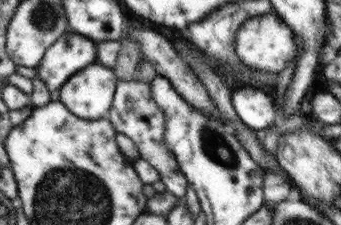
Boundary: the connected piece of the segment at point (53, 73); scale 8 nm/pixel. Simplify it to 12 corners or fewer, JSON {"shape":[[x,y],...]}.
{"shape":[[59,37],[35,68],[53,92],[97,62],[97,42]]}

